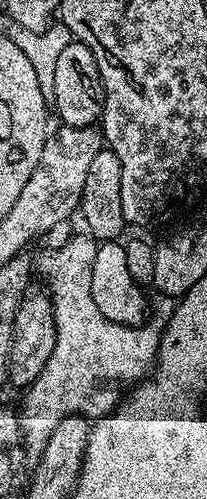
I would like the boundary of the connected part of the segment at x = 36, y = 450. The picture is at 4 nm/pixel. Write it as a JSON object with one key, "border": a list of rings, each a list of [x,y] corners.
{"border":[[[80,233],[35,262],[36,273],[42,274],[49,285],[47,293],[53,302],[57,339],[51,360],[47,360],[43,372],[24,391],[25,399],[19,405],[23,450],[33,460],[47,448],[51,432],[59,428],[63,419],[84,416],[96,420],[117,409],[127,388],[136,386],[154,369],[166,320],[173,315],[174,299],[157,296],[151,302],[152,317],[140,328],[107,320],[95,308],[95,300],[91,300],[91,264],[98,243],[88,233]]]}

